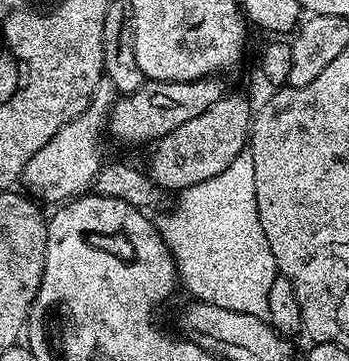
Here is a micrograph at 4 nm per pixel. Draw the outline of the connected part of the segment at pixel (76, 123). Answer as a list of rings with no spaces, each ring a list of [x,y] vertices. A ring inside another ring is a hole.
[[[103,74],[93,88],[86,109],[67,122],[29,159],[20,175],[24,190],[36,200],[64,203],[84,194],[93,184],[97,172],[103,166],[101,160],[101,132],[106,132],[113,105],[119,98],[116,85]]]

